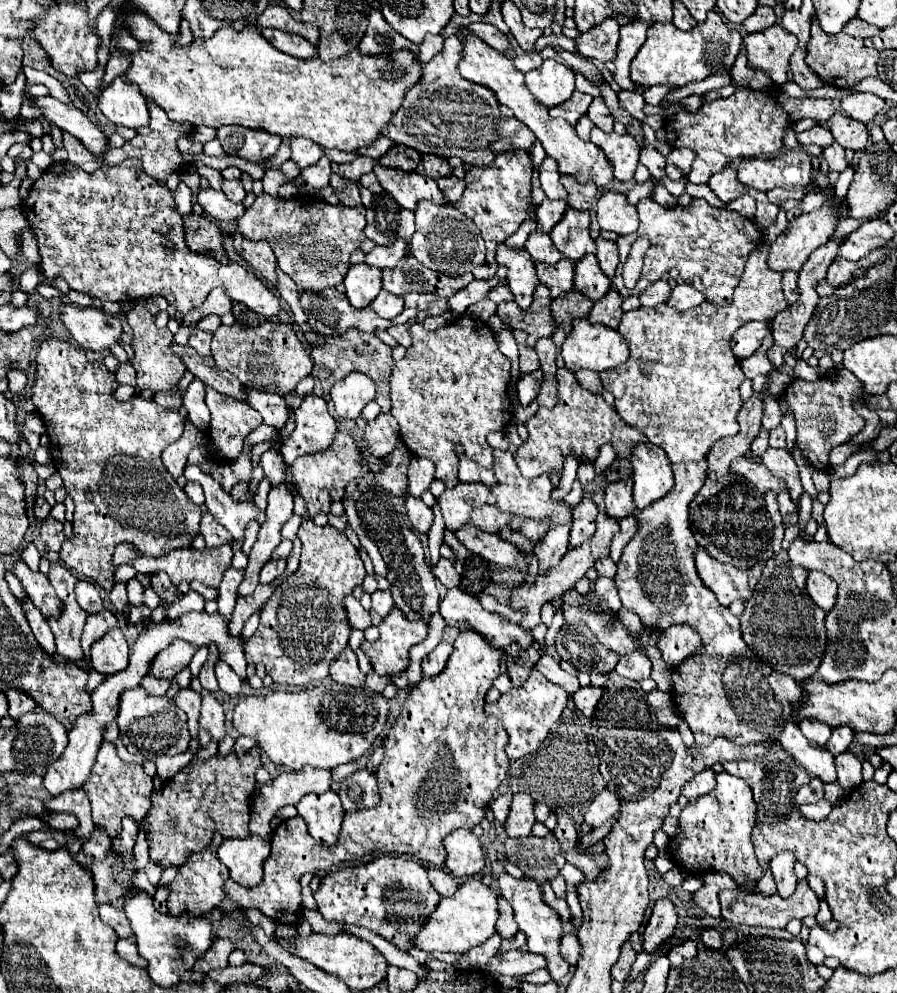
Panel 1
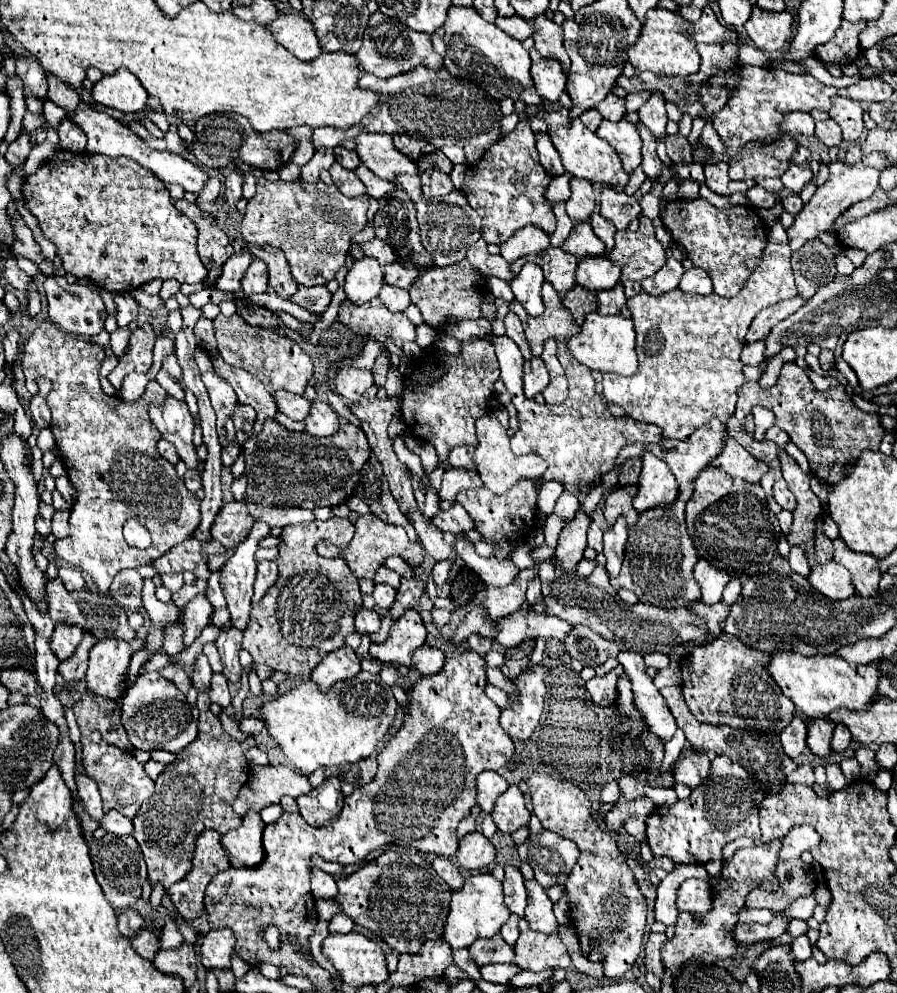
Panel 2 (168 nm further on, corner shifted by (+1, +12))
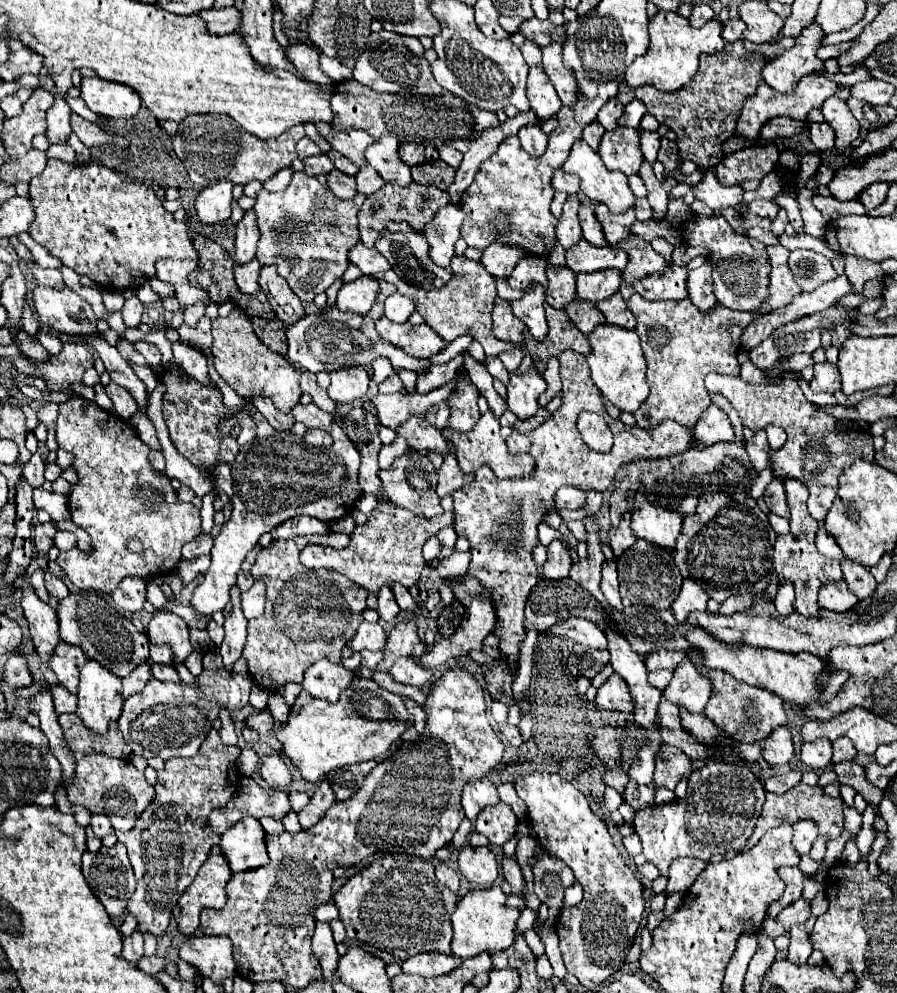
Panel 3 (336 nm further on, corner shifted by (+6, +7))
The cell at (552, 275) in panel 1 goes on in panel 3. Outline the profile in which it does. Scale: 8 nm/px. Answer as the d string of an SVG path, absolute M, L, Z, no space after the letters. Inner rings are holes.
M548 267L548 289L546 289L546 301L554 309L564 309L568 303L576 299L576 273L568 267Z

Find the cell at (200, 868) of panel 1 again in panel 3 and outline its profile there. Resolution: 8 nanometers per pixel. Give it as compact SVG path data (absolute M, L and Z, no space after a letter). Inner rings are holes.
M218 845L210 849L208 859L200 867L192 885L184 891L174 907L174 919L178 923L178 931L184 935L196 933L200 927L200 911L202 909L222 909L226 903L226 883L232 877L232 871L220 851Z

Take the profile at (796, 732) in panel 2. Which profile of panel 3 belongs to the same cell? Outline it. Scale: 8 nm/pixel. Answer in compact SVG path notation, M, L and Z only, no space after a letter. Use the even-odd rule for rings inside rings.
M786 727L774 729L762 743L762 757L766 763L770 763L772 767L780 767L786 765L792 755L794 755L794 747L792 747L792 737L790 731Z

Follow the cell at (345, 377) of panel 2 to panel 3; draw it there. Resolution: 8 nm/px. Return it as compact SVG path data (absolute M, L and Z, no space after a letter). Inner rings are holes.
M346 367L330 373L328 395L334 403L354 403L368 391L370 377L362 367Z

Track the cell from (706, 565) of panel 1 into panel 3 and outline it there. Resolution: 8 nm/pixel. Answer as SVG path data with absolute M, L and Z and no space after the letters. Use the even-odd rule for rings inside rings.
M684 579L682 591L672 603L670 611L674 613L678 623L686 623L690 611L706 611L706 603L708 603L708 595L702 591L702 587L692 579Z

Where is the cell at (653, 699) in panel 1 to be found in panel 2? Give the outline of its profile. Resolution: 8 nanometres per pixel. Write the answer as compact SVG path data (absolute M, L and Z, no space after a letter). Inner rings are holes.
M669 664L667 668L659 670L659 674L653 678L653 684L661 690L665 686L675 686L675 684L681 684L679 680L679 666L677 664Z

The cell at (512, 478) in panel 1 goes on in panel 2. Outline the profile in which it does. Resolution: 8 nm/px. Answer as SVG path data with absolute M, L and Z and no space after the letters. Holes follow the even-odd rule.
M489 414L489 416L483 416L477 420L477 440L479 440L479 444L475 448L477 472L479 472L481 480L485 482L485 486L499 496L505 494L519 480L539 480L547 470L547 462L541 460L539 456L535 456L535 454L515 456L511 452L507 430L499 424L495 414Z

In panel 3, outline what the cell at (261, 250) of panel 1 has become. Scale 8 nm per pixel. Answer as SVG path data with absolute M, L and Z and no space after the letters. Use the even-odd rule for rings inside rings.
M262 267L258 283L260 289L266 293L274 313L284 325L292 325L302 317L306 317L302 301L298 299L298 295L294 295L294 291L286 285L286 281L282 281L282 277L274 273L274 267Z

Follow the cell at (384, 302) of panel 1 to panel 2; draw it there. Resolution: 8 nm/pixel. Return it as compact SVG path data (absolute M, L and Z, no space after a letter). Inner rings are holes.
M385 284L385 286L381 288L379 298L381 298L381 302L383 302L391 312L403 312L403 310L411 304L407 290L395 288L395 286L389 286L389 284Z

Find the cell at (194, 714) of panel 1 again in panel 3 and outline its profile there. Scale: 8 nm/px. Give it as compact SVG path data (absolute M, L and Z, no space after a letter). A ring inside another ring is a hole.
M154 663L152 665L152 675L160 681L180 681L178 671L172 665L162 665L162 663Z

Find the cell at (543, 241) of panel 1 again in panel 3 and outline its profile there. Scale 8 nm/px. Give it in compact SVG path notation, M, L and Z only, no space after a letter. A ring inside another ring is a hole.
M490 245L482 251L482 265L484 269L498 279L508 279L514 267L518 265L518 259L522 259L522 253L518 249L506 249L506 245Z

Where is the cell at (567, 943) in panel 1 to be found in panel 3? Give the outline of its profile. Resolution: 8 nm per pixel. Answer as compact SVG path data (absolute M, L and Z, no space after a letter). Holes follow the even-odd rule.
M502 855L500 867L502 867L504 879L506 879L506 881L510 883L510 887L512 887L512 893L520 893L520 895L522 895L522 869L520 869L516 857L506 857L506 855Z

